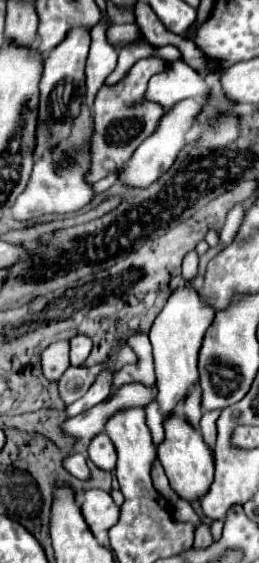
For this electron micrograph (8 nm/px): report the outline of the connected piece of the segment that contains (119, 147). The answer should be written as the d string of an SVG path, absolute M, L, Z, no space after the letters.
M145 58L139 60L127 76L115 84L115 86L103 86L95 98L95 108L93 108L93 134L89 140L89 152L91 152L91 166L85 174L85 182L95 184L101 178L117 172L137 150L137 146L155 132L157 122L165 114L159 104L153 102L143 102L147 82L153 74L161 72L165 68L163 60L157 58Z

